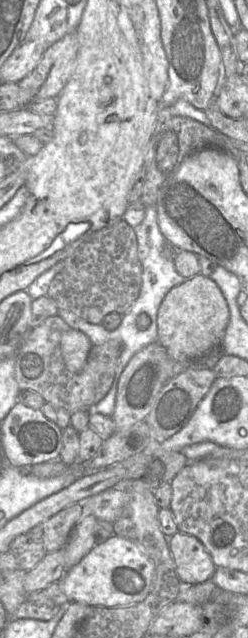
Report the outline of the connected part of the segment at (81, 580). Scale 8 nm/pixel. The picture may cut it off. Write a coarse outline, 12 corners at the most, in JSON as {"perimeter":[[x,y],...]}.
{"perimeter":[[113,534],[59,581],[69,601],[141,602],[154,565]]}

